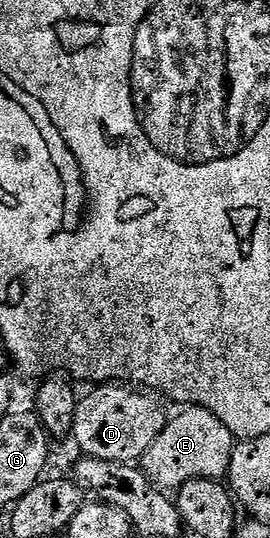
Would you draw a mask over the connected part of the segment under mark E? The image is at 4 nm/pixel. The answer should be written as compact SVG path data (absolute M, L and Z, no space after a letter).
M199 406L180 409L180 414L170 419L167 427L153 440L149 452L141 459L141 469L156 486L175 492L194 478L226 479L229 460L235 451L237 439L213 416L213 412Z

